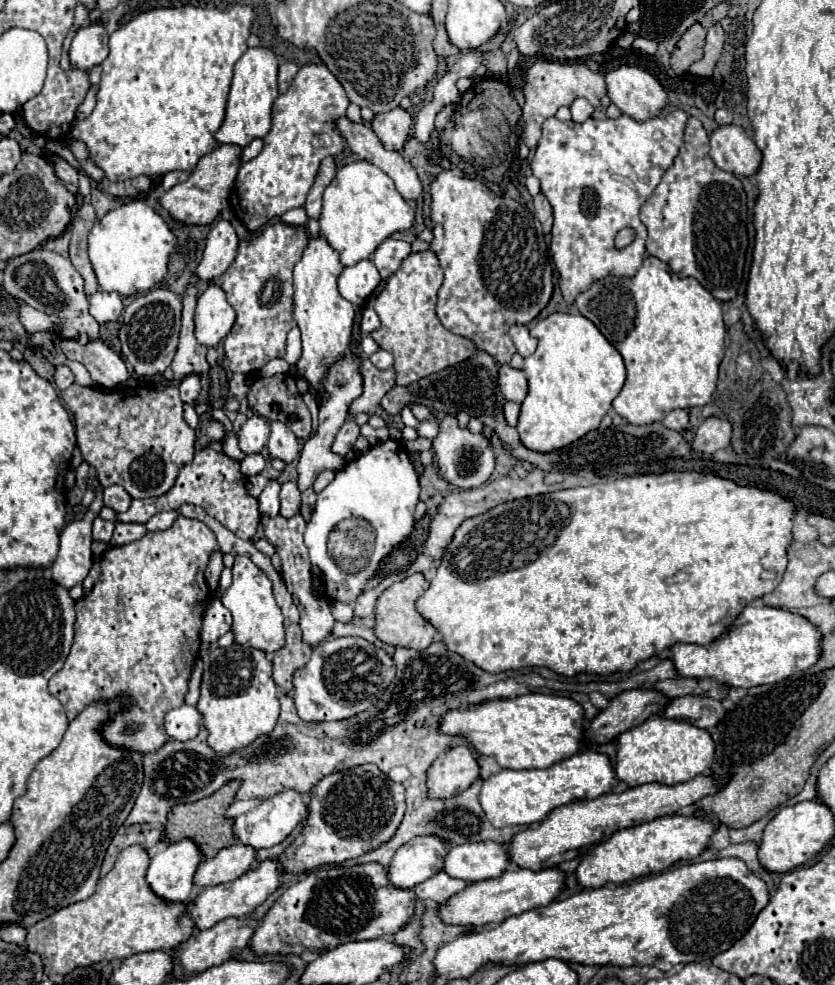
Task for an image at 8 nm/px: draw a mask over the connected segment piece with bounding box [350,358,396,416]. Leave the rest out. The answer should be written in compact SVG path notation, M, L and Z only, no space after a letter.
M364 358L362 376L364 376L364 394L350 404L350 414L366 412L372 416L382 396L396 386L396 370L394 368L380 370L368 358Z

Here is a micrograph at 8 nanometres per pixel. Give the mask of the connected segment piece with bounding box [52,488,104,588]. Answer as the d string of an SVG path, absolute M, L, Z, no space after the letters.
M96 488L96 498L88 506L80 524L68 524L60 532L60 552L52 564L54 580L64 584L64 588L72 588L82 584L92 568L92 522L100 514L102 504L102 488Z

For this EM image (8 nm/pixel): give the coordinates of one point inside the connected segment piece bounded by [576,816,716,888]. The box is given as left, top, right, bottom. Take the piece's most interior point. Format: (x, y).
(653, 846)

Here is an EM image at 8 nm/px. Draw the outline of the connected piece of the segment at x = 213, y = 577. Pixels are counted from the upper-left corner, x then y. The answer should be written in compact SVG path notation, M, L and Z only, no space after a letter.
M214 552L210 556L210 562L206 566L206 582L212 590L218 588L218 580L220 580L220 574L224 570L224 564L222 564L222 552Z

